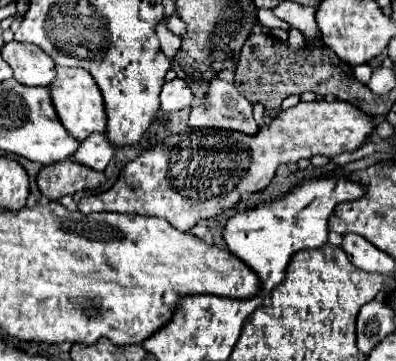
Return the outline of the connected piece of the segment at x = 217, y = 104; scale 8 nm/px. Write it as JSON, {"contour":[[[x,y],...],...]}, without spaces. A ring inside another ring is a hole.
{"contour":[[[213,78],[207,100],[201,106],[191,108],[191,128],[221,128],[235,130],[253,136],[259,126],[253,120],[251,104],[243,98],[237,88],[221,78]]]}

